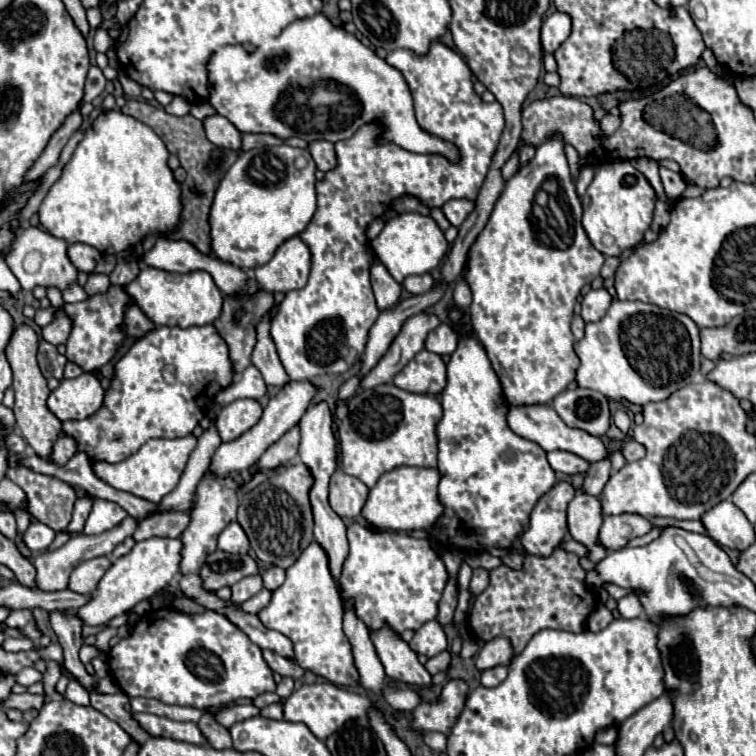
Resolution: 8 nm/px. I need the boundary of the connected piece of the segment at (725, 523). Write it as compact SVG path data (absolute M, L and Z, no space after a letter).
M721 501L713 509L705 511L701 523L707 529L707 535L715 539L719 545L743 551L747 549L753 539L753 525L745 519L743 511L735 507L731 501Z

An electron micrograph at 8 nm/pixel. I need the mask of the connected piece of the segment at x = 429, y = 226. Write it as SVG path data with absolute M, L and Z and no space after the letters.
M401 213L389 219L383 231L369 245L373 253L379 257L379 261L393 275L393 279L399 283L407 275L423 275L439 267L449 249L449 243L445 241L445 235L437 225L437 221L431 215L421 215L421 213Z

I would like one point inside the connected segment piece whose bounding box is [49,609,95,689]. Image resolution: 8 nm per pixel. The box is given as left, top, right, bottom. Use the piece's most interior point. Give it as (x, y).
(67, 627)

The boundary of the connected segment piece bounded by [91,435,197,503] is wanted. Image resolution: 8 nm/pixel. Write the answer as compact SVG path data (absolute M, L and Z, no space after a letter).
M195 435L177 437L177 439L149 439L137 453L129 455L121 463L97 461L97 463L91 463L91 467L93 467L93 473L101 481L109 483L111 487L137 495L149 503L159 503L177 485L185 469L185 463L189 459L189 453L193 451L195 445L197 445Z

